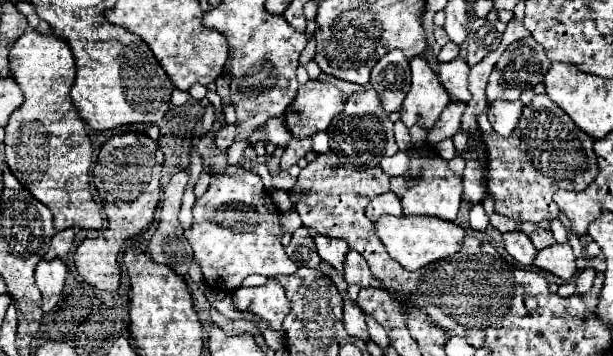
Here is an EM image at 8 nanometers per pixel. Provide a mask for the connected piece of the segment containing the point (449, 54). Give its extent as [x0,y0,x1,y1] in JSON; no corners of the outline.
[438,42,460,62]

